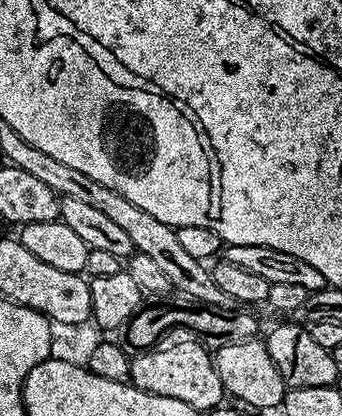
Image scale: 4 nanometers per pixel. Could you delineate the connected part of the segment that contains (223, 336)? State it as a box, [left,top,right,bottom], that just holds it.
[122,296,260,352]

